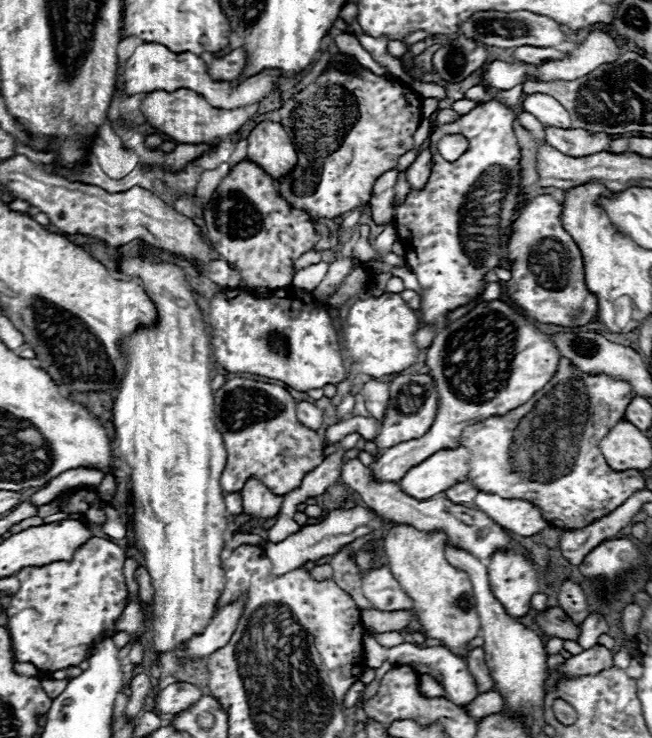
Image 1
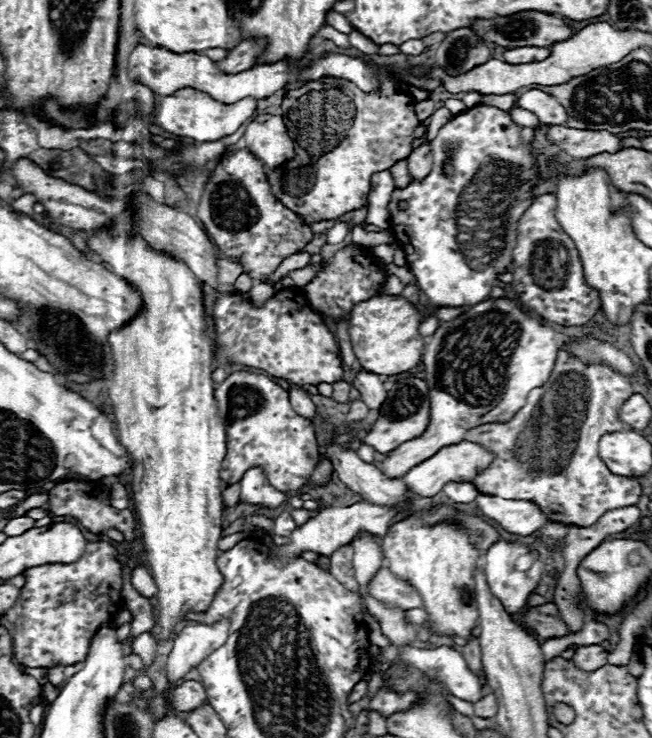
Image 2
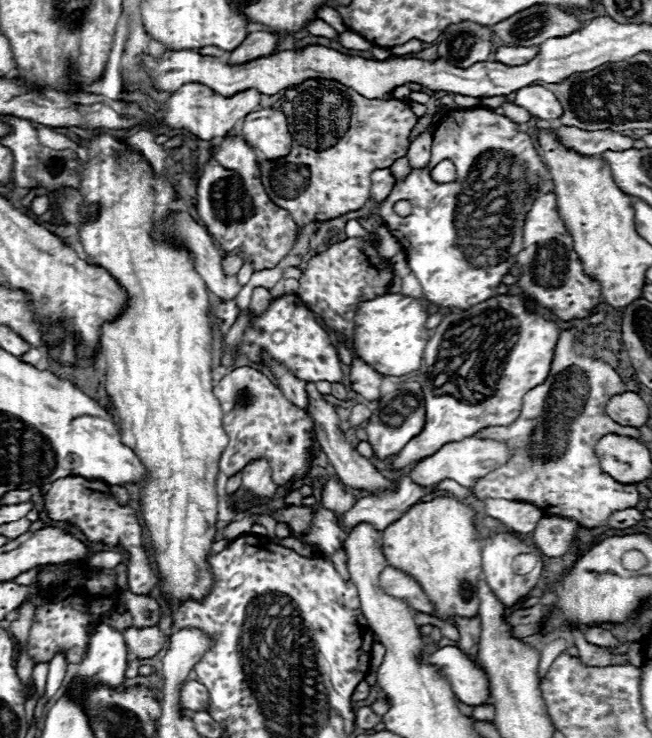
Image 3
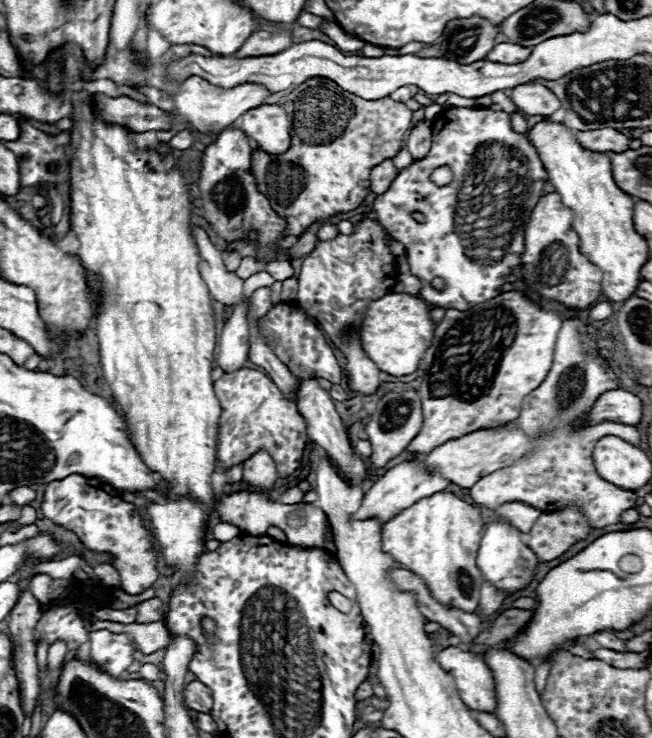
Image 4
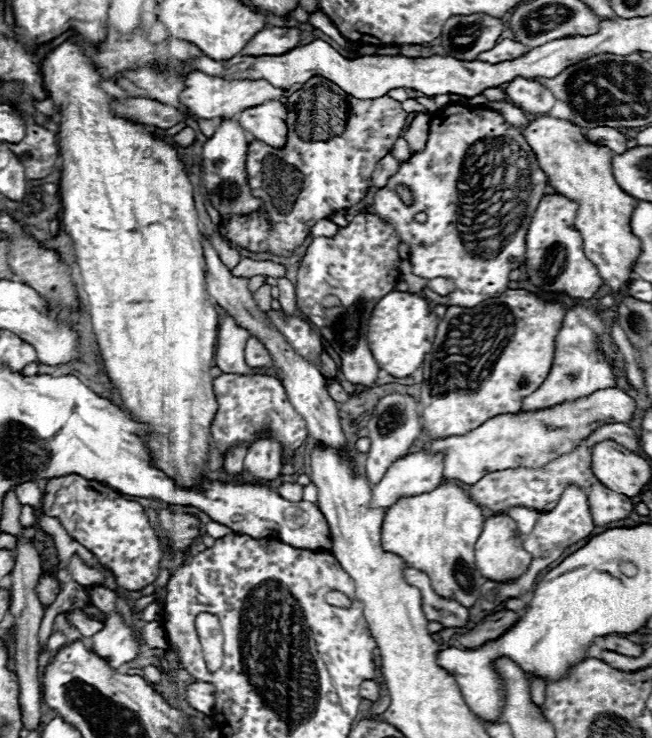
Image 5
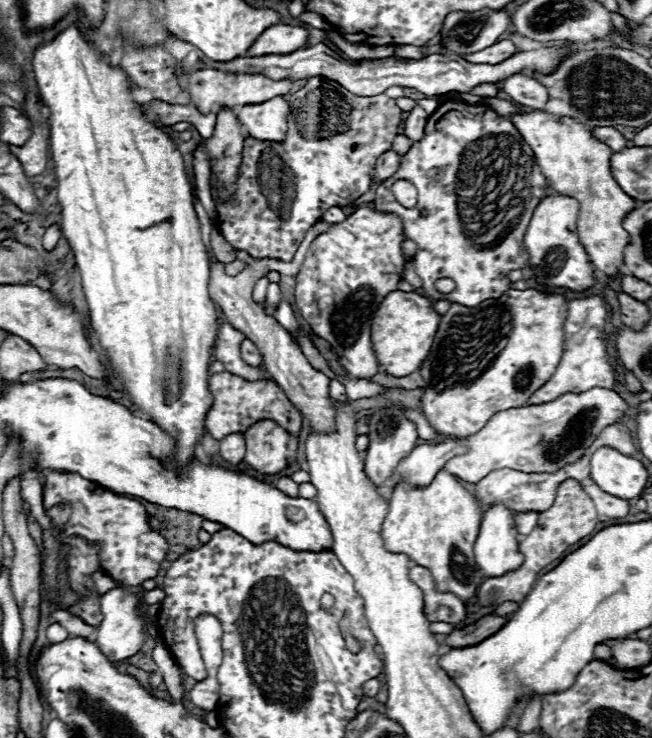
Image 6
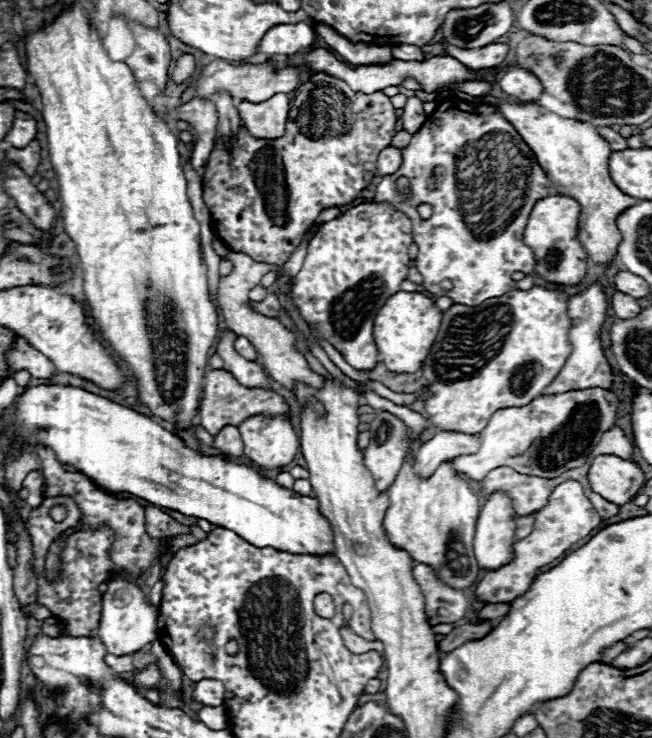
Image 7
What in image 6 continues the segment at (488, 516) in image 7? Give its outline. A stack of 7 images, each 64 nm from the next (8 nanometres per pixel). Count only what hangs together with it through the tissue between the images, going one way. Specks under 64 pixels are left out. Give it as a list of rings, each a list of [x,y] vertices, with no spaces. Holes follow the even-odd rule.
[[[494,504],[484,512],[474,542],[474,556],[484,576],[502,576],[524,562],[524,556],[518,552],[514,512],[504,504]]]

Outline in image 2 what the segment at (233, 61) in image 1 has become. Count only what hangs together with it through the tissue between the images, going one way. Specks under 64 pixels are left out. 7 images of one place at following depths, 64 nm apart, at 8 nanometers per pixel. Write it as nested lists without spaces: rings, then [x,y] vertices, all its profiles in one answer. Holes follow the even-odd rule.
[[[248,38],[248,40],[242,40],[234,50],[228,52],[228,56],[224,60],[218,62],[218,66],[224,70],[224,72],[240,72],[240,70],[246,70],[250,68],[260,56],[262,52],[266,50],[268,46],[268,40],[266,38]]]

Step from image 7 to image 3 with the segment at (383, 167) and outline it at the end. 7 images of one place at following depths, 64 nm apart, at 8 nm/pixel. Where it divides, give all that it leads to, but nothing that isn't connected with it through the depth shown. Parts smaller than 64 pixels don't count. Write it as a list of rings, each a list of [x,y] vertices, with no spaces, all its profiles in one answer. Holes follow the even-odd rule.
[[[378,168],[378,170],[374,170],[370,174],[370,180],[372,180],[372,192],[370,192],[370,196],[376,202],[384,200],[390,194],[390,190],[392,190],[392,186],[396,182],[396,178],[390,172],[390,168]]]

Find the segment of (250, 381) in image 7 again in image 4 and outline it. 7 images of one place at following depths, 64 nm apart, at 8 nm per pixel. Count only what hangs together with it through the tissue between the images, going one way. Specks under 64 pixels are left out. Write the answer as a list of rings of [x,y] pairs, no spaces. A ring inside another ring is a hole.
[[[238,306],[234,314],[226,320],[220,342],[218,342],[218,358],[216,364],[224,372],[234,372],[244,368],[248,356],[248,322],[246,322],[246,306]]]

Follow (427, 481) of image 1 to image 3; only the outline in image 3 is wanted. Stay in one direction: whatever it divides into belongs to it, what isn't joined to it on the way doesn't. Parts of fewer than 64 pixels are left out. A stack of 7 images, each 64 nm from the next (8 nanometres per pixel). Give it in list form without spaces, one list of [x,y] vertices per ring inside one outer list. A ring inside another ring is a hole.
[[[468,436],[460,442],[448,442],[446,446],[442,446],[440,450],[436,450],[432,456],[420,460],[414,468],[412,468],[412,478],[414,482],[418,484],[426,484],[426,486],[432,486],[432,484],[438,484],[440,480],[454,480],[458,482],[460,486],[464,488],[472,488],[474,482],[478,482],[478,478],[486,476],[488,472],[496,470],[498,466],[502,466],[504,462],[510,460],[510,450],[504,442],[496,442],[496,440],[490,440],[490,438],[480,438],[480,436]]]

